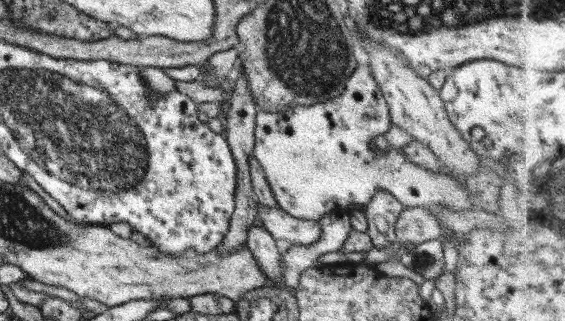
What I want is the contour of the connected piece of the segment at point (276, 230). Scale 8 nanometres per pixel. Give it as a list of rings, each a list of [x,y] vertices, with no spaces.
[[[257,203],[257,215],[275,240],[288,240],[294,245],[312,244],[318,242],[322,229],[319,221],[300,220],[290,216],[280,208],[268,208]]]

